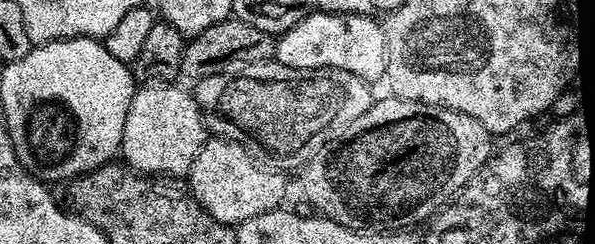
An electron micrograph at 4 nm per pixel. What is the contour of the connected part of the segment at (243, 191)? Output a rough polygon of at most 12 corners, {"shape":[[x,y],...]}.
{"shape":[[209,137],[188,189],[225,226],[279,209],[290,180]]}

